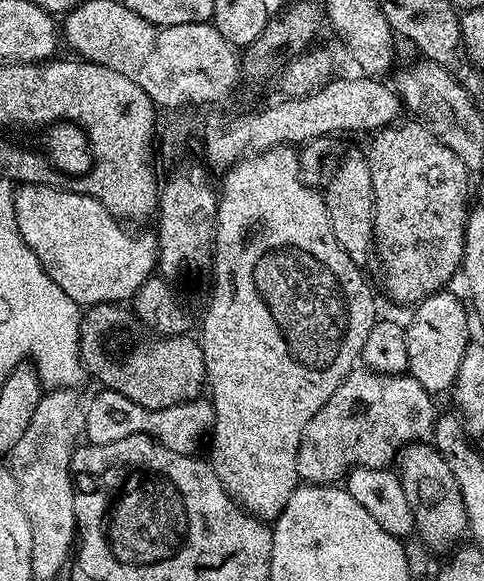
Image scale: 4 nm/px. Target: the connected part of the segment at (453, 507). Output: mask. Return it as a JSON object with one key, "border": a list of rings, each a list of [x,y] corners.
{"border":[[[420,441],[406,443],[399,450],[398,463],[401,489],[405,489],[405,497],[409,497],[409,505],[415,514],[415,531],[435,553],[442,553],[446,547],[454,548],[460,542],[458,539],[468,534],[467,514],[461,489],[445,457],[430,442]]]}

